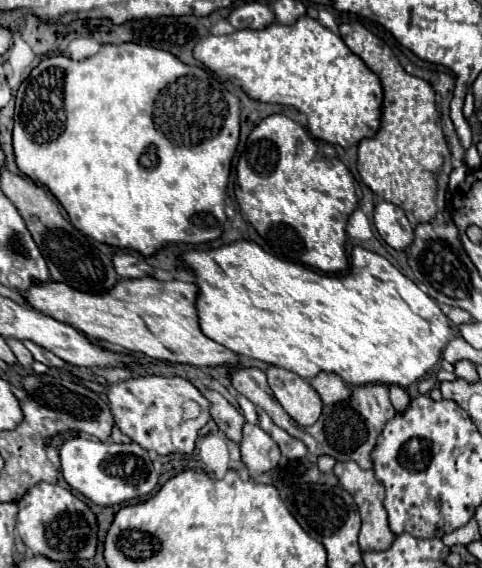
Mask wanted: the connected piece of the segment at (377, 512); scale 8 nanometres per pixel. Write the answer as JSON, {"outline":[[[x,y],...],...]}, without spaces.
{"outline":[[[338,462],[334,466],[334,474],[340,480],[340,486],[344,490],[348,490],[354,498],[354,502],[358,504],[360,510],[360,518],[362,518],[362,528],[358,535],[358,543],[362,552],[372,552],[372,550],[386,550],[388,546],[392,546],[392,542],[396,540],[396,534],[392,534],[390,526],[388,526],[388,514],[384,510],[384,488],[382,484],[376,480],[374,470],[362,470],[360,466],[356,466],[356,462]]]}

